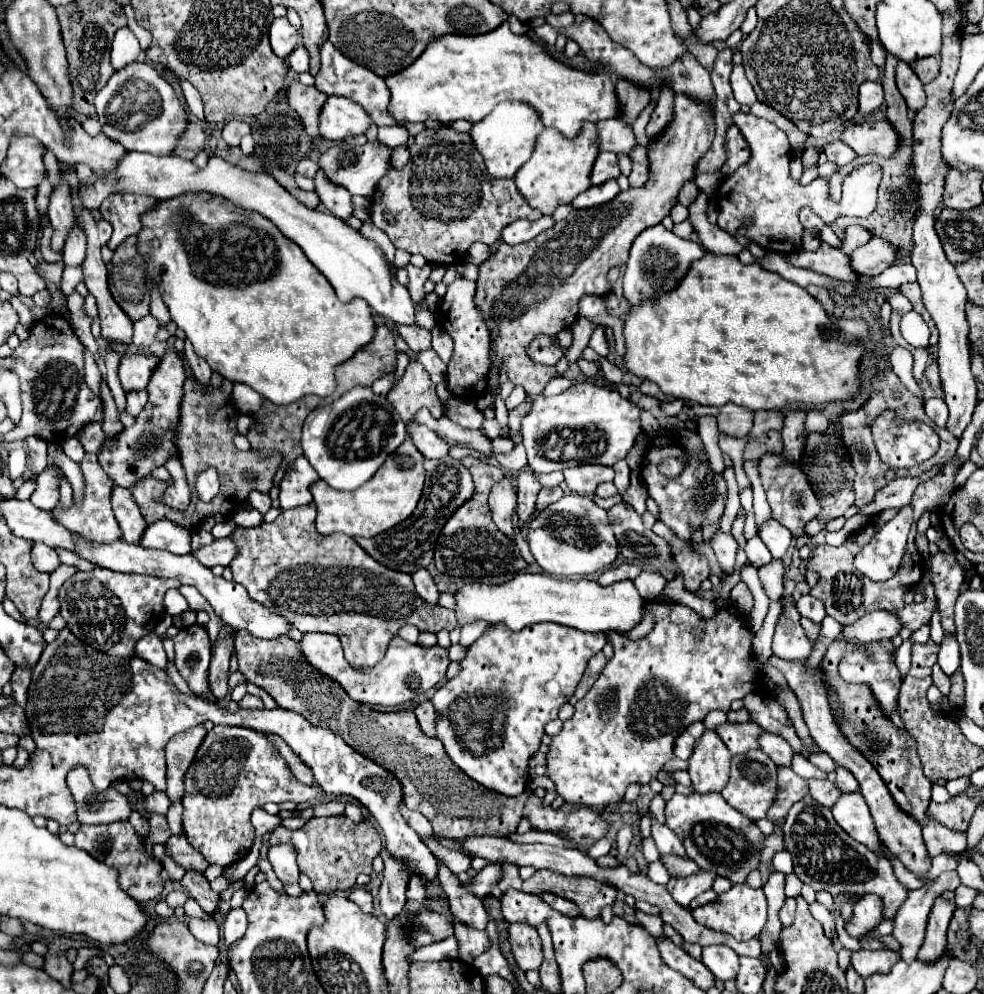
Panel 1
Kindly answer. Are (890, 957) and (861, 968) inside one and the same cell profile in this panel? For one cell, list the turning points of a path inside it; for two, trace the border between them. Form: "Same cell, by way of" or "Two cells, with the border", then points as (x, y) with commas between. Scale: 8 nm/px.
Same cell, by way of (875, 961)

